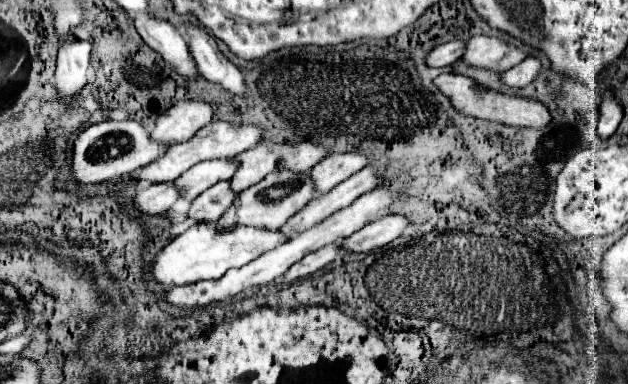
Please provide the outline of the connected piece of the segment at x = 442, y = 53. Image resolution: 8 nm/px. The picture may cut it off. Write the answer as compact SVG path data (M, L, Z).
M452 40L448 44L440 44L434 50L430 50L424 62L430 68L444 68L444 66L450 66L456 60L460 60L462 50L464 50L464 42L462 40Z

